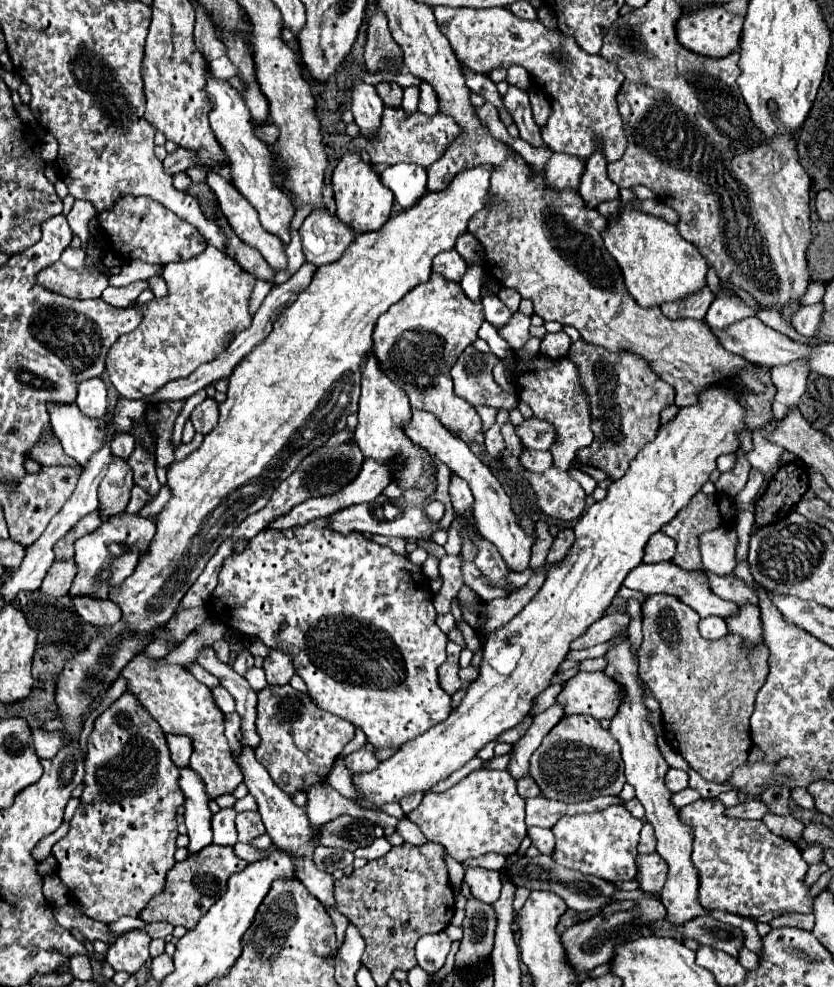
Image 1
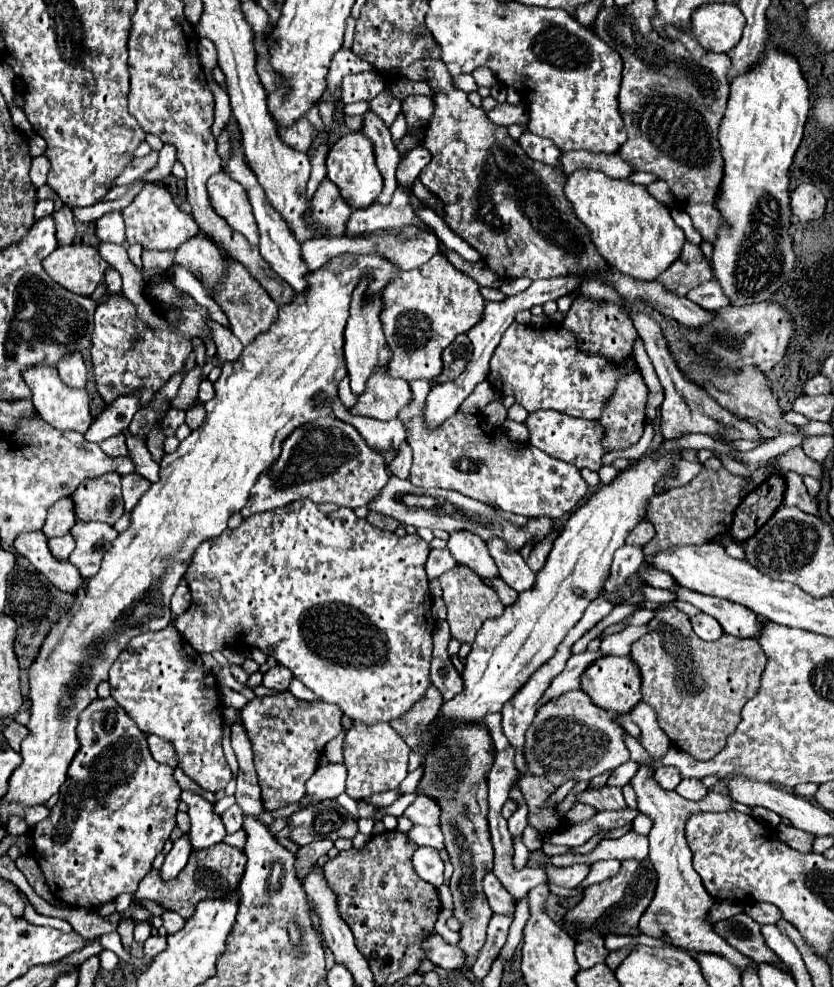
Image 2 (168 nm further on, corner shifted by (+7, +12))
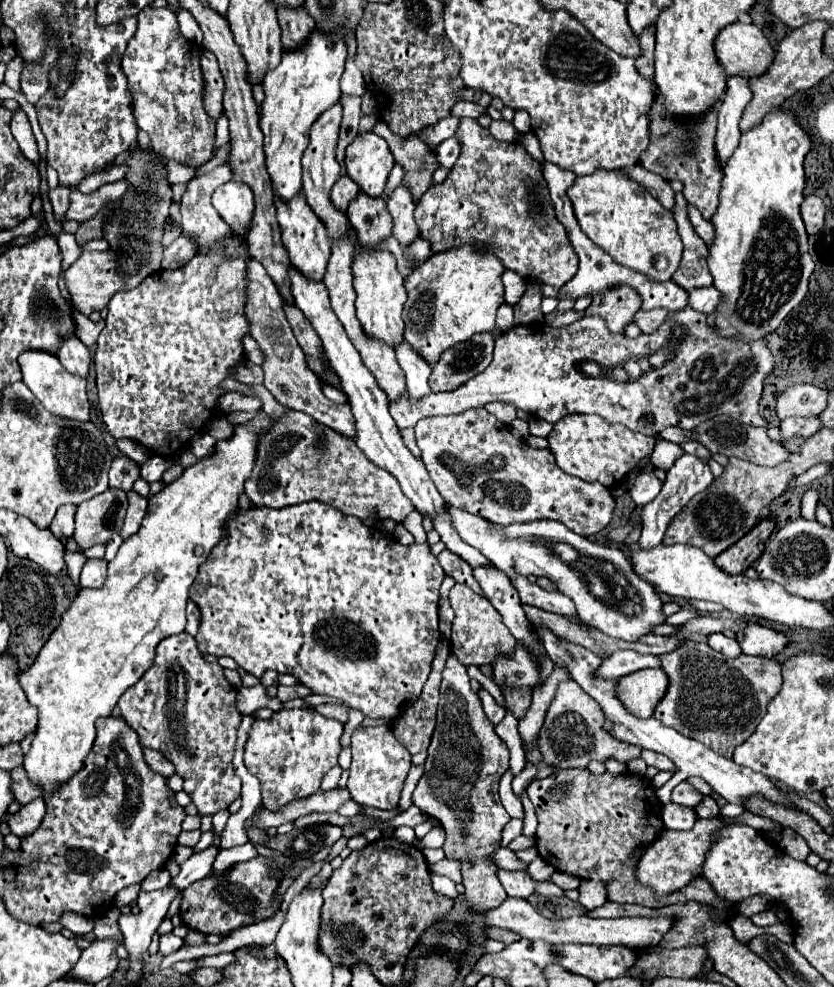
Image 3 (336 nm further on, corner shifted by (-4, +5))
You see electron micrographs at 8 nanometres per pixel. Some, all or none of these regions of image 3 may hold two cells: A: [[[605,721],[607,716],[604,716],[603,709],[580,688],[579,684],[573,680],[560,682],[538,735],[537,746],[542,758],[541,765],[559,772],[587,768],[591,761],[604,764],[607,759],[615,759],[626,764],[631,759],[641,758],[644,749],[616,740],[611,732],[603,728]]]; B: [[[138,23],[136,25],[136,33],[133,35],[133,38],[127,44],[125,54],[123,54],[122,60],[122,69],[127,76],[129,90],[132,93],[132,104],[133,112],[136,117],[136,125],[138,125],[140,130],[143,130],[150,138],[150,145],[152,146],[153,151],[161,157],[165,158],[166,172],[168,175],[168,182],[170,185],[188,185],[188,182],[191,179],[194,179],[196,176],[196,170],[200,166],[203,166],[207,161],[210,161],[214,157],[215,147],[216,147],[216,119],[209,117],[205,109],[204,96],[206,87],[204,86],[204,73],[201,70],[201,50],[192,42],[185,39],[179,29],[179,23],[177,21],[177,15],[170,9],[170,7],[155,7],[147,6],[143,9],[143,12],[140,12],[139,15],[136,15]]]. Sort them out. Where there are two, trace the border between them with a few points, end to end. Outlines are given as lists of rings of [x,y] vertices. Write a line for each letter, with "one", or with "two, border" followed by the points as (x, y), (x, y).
A: one
B: two, border (165, 160), (174, 159), (196, 169)

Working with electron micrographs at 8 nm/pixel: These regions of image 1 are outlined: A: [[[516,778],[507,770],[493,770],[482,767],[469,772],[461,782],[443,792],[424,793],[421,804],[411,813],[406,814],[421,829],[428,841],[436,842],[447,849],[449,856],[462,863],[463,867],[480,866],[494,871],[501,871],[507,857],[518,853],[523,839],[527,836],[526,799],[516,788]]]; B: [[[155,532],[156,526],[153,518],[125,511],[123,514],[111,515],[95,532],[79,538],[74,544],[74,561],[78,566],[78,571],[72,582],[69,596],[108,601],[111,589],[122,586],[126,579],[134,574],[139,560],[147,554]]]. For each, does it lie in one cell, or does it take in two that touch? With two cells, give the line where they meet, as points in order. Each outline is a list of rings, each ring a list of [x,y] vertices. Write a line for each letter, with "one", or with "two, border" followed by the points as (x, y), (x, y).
A: two, border (506, 857), (495, 852), (488, 852), (479, 857), (461, 862)
B: one

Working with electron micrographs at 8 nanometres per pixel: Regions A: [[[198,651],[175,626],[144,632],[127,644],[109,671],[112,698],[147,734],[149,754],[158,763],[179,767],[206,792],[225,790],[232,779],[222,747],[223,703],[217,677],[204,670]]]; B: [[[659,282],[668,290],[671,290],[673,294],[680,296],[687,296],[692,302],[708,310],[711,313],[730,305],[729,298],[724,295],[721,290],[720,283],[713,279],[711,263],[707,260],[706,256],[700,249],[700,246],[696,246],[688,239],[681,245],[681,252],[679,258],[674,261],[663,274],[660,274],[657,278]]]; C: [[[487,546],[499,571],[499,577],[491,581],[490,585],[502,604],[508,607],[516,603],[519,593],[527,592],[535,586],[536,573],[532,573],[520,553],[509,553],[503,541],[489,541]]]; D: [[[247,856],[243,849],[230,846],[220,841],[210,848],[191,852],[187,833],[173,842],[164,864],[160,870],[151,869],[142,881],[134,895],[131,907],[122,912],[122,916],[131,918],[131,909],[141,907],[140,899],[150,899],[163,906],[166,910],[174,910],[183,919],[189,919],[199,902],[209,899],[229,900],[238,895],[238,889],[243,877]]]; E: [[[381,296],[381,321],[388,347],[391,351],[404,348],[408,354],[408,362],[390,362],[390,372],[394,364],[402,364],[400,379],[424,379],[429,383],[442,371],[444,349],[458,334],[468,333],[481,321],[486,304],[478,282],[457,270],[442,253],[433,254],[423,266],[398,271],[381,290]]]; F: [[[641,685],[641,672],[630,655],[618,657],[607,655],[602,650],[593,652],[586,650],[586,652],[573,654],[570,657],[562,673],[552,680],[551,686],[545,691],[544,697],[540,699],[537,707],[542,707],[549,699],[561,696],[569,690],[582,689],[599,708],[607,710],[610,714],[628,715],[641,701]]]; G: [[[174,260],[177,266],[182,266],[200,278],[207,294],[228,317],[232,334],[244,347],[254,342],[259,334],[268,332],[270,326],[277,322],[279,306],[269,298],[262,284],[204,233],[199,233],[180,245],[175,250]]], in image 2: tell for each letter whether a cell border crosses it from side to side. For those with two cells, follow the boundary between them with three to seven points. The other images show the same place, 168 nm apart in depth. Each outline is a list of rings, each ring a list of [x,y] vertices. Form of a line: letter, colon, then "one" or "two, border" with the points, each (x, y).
A: two, border (147, 735), (151, 733), (162, 737), (172, 747), (178, 766)
B: two, border (713, 279), (708, 279), (701, 284), (693, 286), (687, 292), (687, 295)
C: two, border (498, 577), (501, 577), (519, 592)
D: two, border (191, 852), (185, 865), (173, 880), (162, 880), (158, 874), (159, 870)
E: one
F: two, border (607, 655), (596, 660), (582, 674), (580, 688)
G: two, border (222, 250), (220, 254), (226, 265), (219, 279), (212, 287), (210, 295)

